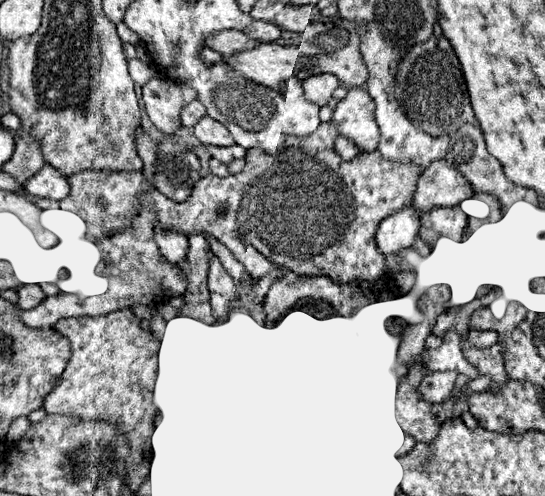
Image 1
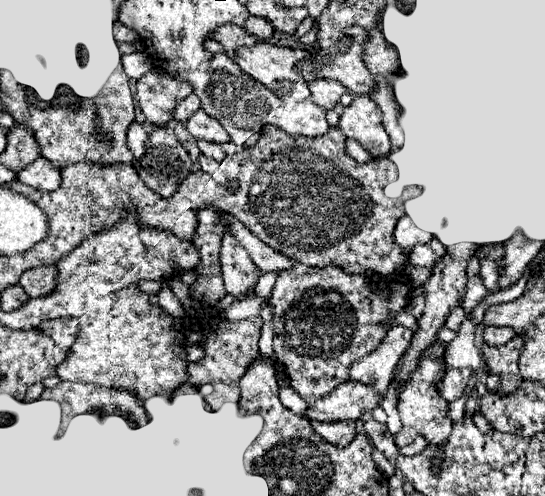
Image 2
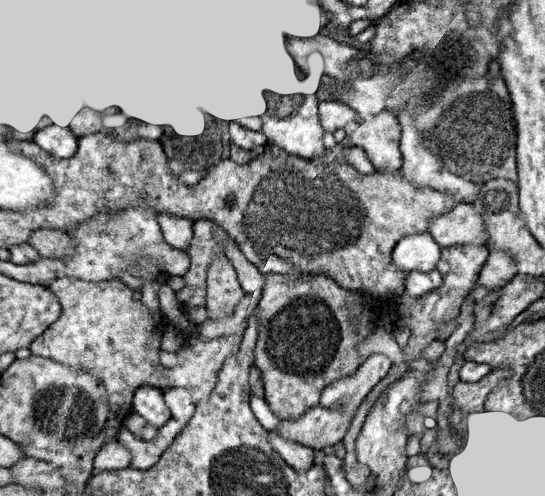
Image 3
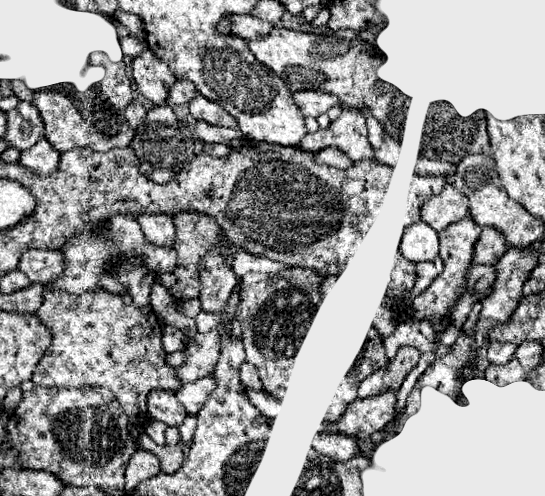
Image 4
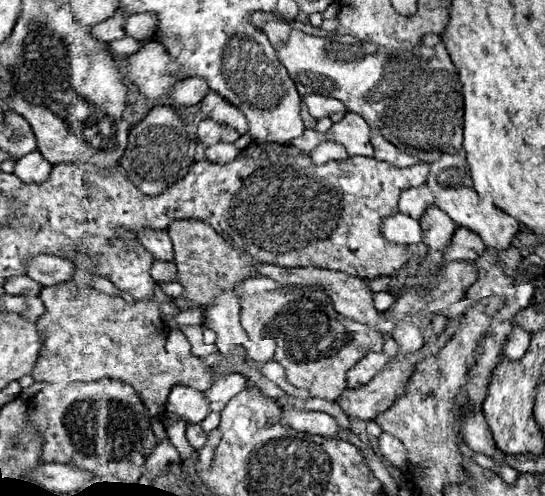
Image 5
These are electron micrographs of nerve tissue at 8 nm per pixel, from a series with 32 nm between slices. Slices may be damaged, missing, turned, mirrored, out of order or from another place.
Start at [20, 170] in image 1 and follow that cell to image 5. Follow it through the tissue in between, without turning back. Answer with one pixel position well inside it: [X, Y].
[16, 135]

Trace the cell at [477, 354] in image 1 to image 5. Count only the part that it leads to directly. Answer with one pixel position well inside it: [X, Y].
[511, 396]

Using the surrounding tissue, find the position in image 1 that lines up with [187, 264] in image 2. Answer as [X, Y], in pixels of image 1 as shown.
[177, 289]

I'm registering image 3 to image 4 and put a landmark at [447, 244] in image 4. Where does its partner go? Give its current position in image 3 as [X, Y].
[449, 261]

